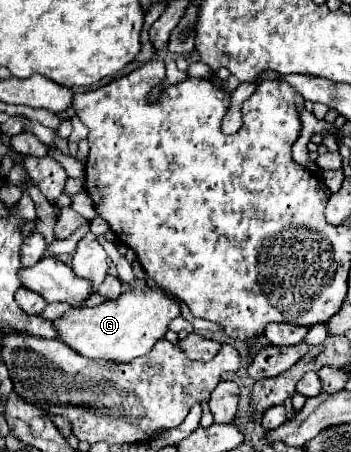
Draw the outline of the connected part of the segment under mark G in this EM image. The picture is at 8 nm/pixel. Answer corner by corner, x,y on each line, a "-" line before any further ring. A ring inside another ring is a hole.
135,286
115,300
107,300
95,308
71,308
61,318
53,320
57,338
91,360
131,362
149,354
153,344
165,336
167,326
177,318
179,302
169,300
161,290

